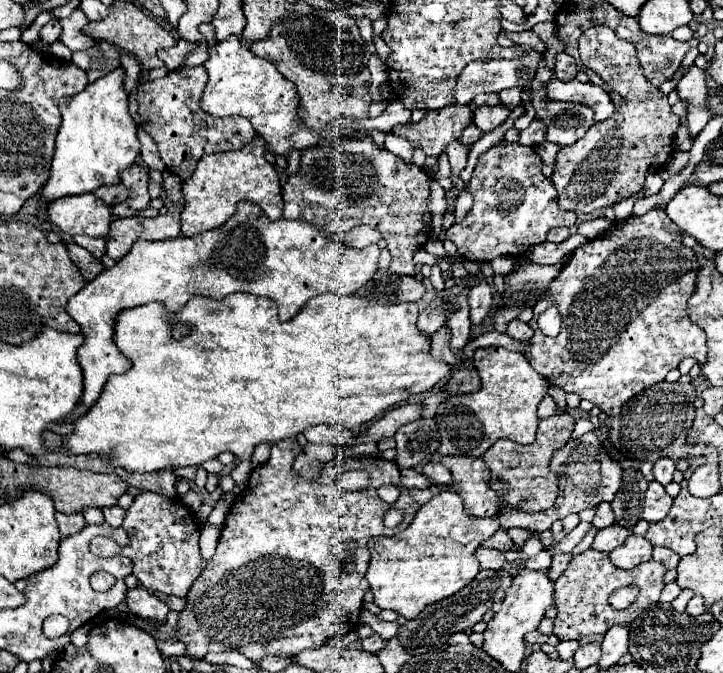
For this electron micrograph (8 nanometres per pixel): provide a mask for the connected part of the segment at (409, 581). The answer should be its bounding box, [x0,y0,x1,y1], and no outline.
[365,490,499,620]

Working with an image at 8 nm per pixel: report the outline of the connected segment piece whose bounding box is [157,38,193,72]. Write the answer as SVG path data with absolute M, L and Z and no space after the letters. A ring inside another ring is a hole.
M177 38L177 44L173 48L167 48L167 50L161 50L157 52L157 56L165 62L165 68L171 72L175 68L181 66L181 62L185 60L185 56L193 50L193 44L183 40L183 38Z

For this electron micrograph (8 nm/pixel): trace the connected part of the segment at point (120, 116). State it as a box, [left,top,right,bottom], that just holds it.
[39,68,139,202]

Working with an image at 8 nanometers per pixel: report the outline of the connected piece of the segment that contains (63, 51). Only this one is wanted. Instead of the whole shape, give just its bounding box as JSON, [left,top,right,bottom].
[51,41,72,62]

